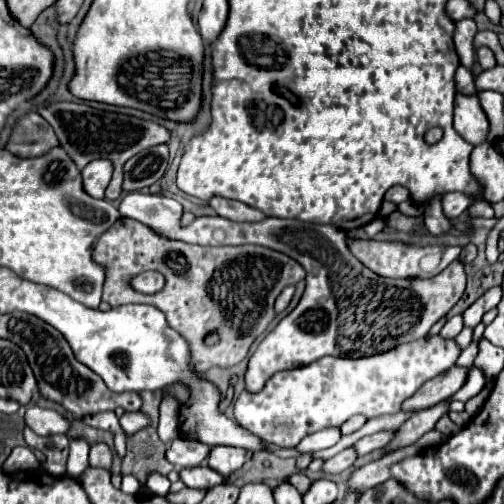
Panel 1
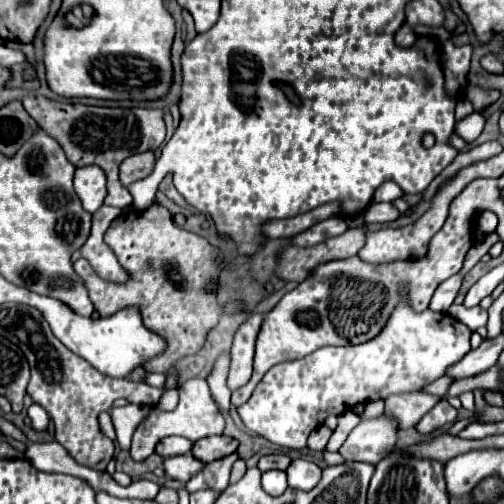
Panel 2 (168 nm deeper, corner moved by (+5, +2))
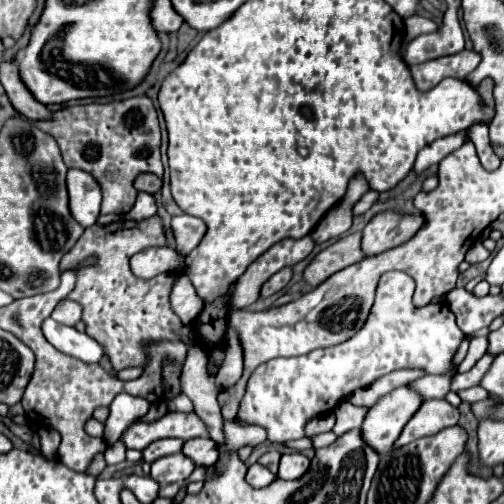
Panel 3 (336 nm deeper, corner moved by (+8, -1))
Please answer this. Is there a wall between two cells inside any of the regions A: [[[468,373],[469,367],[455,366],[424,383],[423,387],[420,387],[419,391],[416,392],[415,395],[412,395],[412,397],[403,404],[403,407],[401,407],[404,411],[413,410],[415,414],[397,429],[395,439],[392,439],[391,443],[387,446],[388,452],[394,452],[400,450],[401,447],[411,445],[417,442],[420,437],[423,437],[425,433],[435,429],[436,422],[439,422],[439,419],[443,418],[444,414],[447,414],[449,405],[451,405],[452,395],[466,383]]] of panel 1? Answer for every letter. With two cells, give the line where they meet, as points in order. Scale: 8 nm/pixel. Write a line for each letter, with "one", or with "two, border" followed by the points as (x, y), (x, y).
A: two, border (450, 398), (441, 399), (415, 412)

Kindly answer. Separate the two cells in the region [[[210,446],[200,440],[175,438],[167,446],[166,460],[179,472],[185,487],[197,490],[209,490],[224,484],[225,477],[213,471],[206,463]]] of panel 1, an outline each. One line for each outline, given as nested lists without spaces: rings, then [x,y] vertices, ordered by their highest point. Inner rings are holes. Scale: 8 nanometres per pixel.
[[[175,438],[167,446],[166,460],[174,465],[177,471],[183,469],[183,467],[197,467],[206,463],[210,448],[210,446],[200,442],[200,440]]]
[[[207,463],[197,467],[183,467],[178,472],[185,487],[192,489],[209,490],[225,482],[225,477],[222,477],[217,471],[213,471]]]

